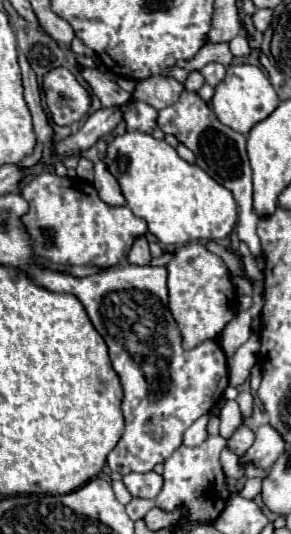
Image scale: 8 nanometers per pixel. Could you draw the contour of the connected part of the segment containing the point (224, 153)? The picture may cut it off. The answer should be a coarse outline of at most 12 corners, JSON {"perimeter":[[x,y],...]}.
{"perimeter":[[196,91],[160,109],[158,127],[234,195],[238,239],[260,259],[246,135]]}

